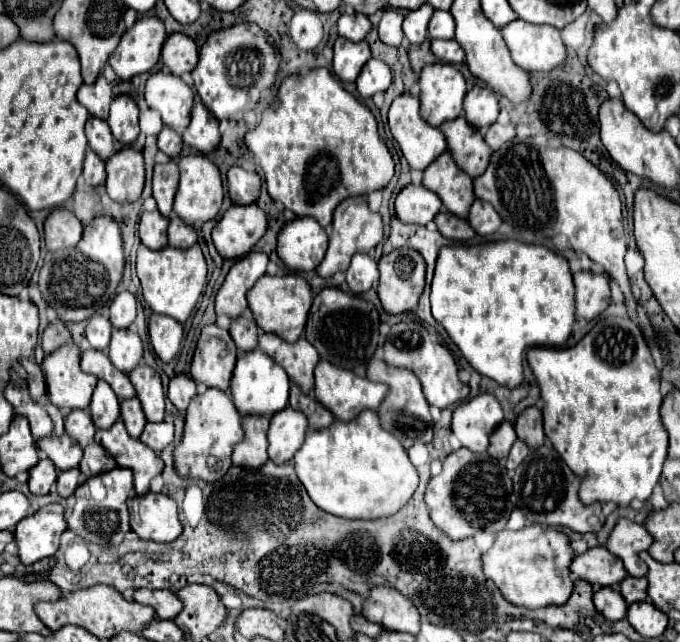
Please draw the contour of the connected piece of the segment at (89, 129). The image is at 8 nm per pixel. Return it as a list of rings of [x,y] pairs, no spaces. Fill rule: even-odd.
[[[89,117],[87,125],[85,125],[85,133],[87,133],[89,147],[93,151],[97,151],[97,155],[101,155],[101,159],[107,161],[113,155],[113,135],[109,131],[107,121],[101,121],[97,117]]]

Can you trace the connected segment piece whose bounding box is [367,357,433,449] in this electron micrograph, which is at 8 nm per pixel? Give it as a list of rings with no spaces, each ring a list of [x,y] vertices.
[[[373,357],[367,363],[367,377],[371,381],[379,381],[379,383],[389,385],[389,393],[385,395],[385,401],[377,409],[377,415],[381,419],[381,427],[385,431],[393,433],[405,449],[409,449],[417,441],[429,443],[433,439],[433,421],[431,421],[431,415],[429,415],[429,403],[423,395],[423,389],[421,389],[417,375],[413,375],[413,371],[407,371],[407,369],[401,369],[401,367],[391,367],[385,361]]]

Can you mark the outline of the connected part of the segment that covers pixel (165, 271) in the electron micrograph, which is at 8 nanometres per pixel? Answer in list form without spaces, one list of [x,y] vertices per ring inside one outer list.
[[[141,245],[137,251],[137,277],[141,281],[143,297],[155,313],[169,315],[179,323],[185,323],[193,313],[201,293],[205,291],[207,263],[199,245],[193,245],[189,249],[163,247],[159,251],[151,251]]]

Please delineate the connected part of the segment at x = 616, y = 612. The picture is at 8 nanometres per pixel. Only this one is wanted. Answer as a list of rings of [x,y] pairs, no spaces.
[[[601,587],[593,593],[593,603],[597,607],[597,611],[609,619],[609,621],[619,621],[627,615],[627,603],[625,599],[619,595],[619,591],[615,587]]]

